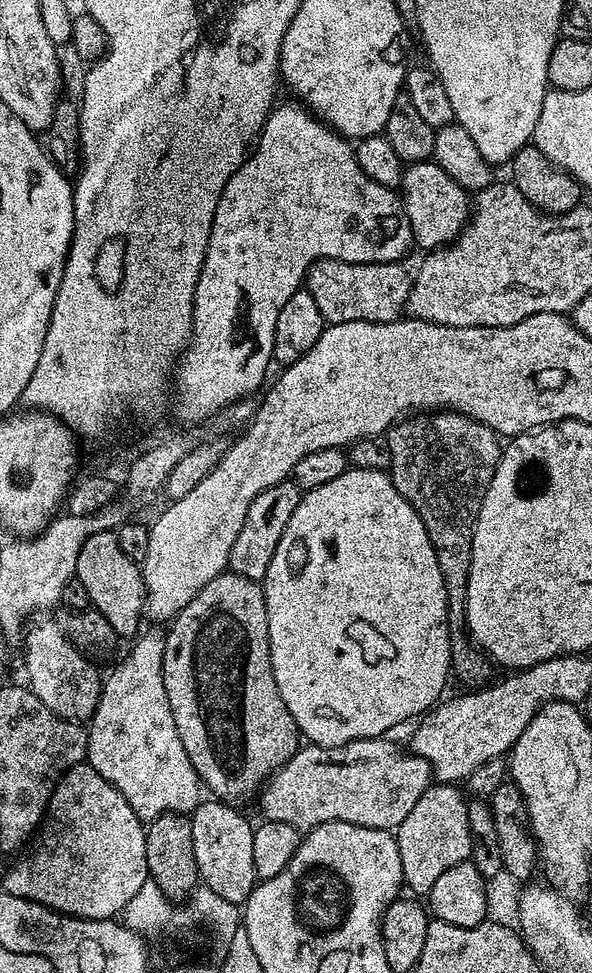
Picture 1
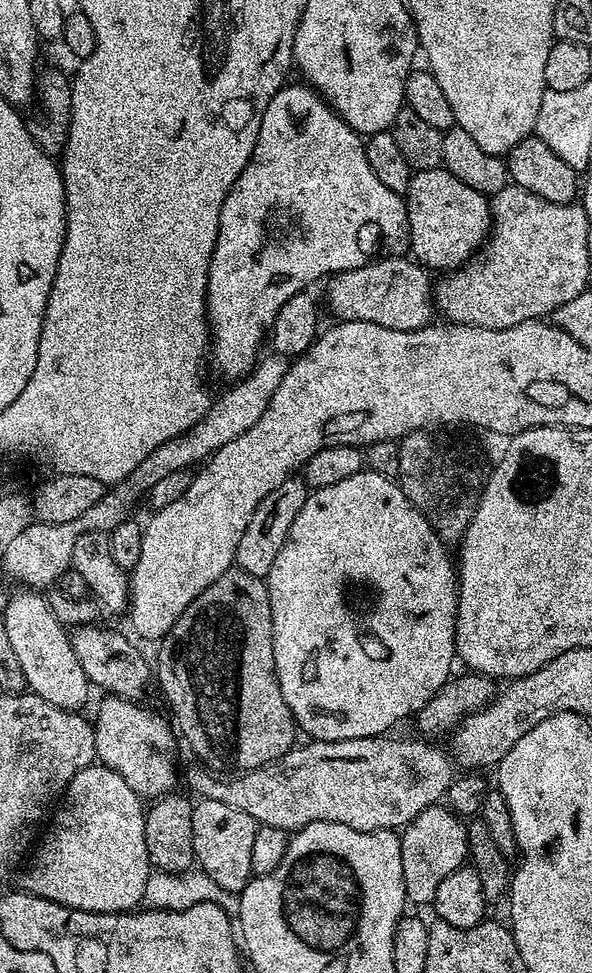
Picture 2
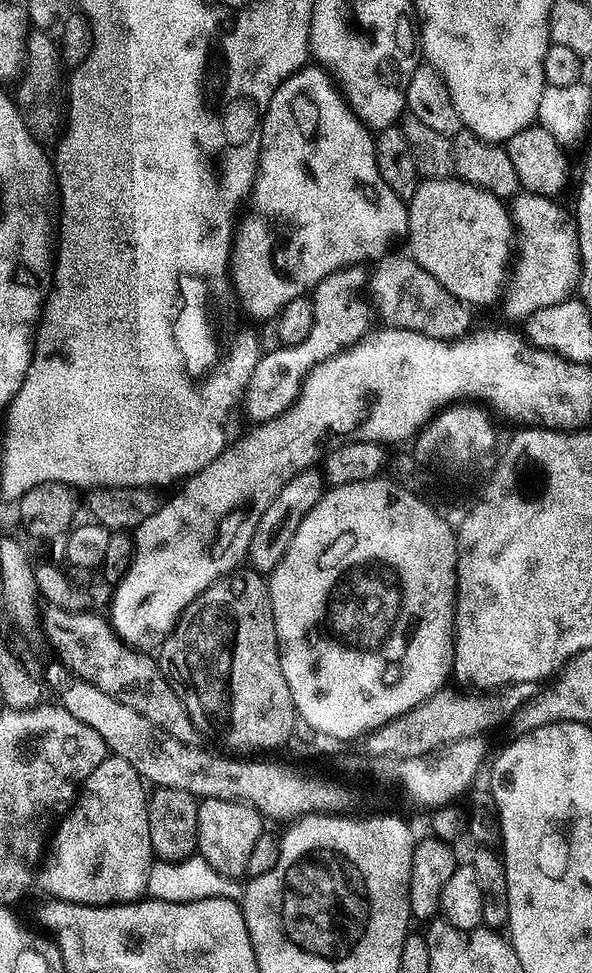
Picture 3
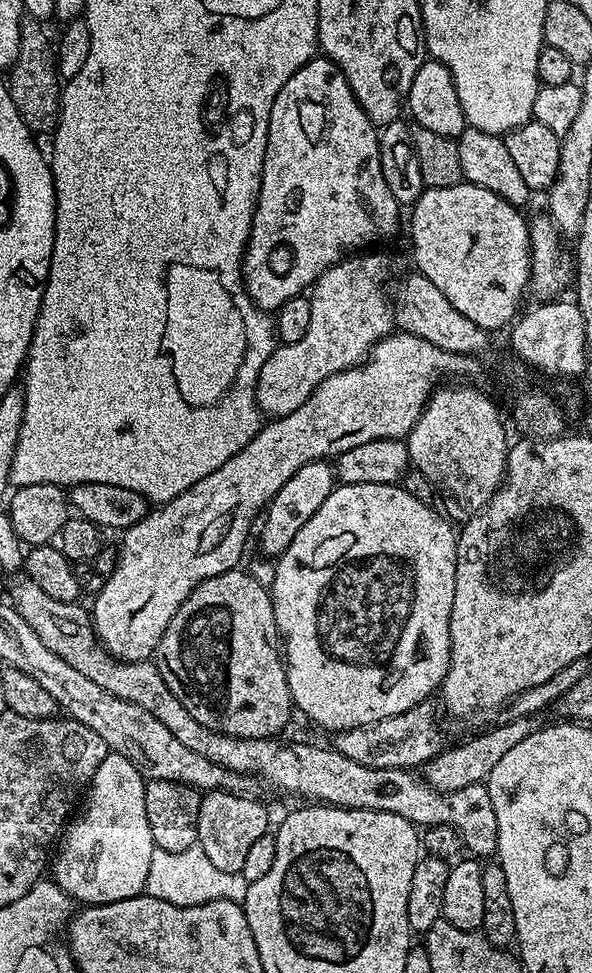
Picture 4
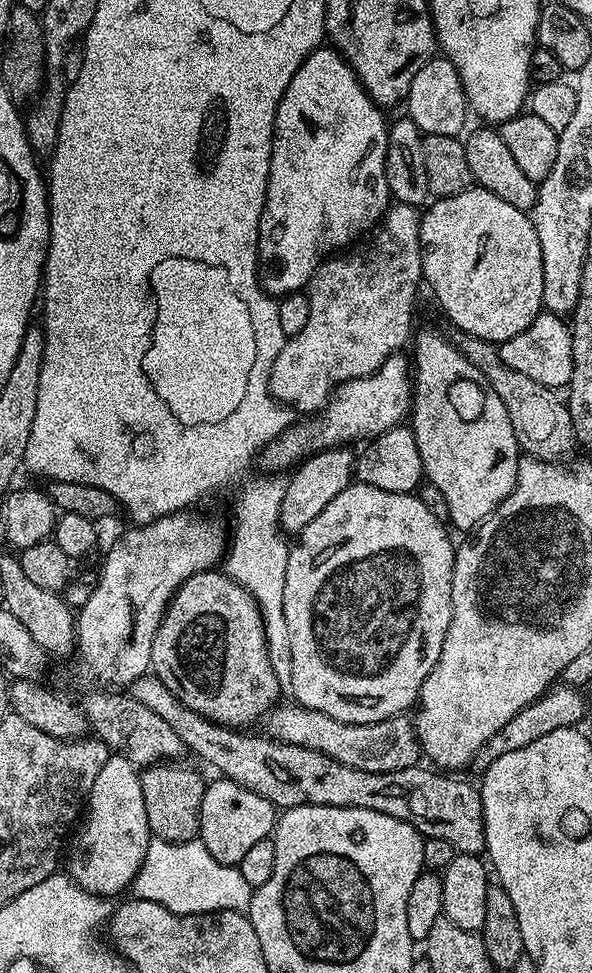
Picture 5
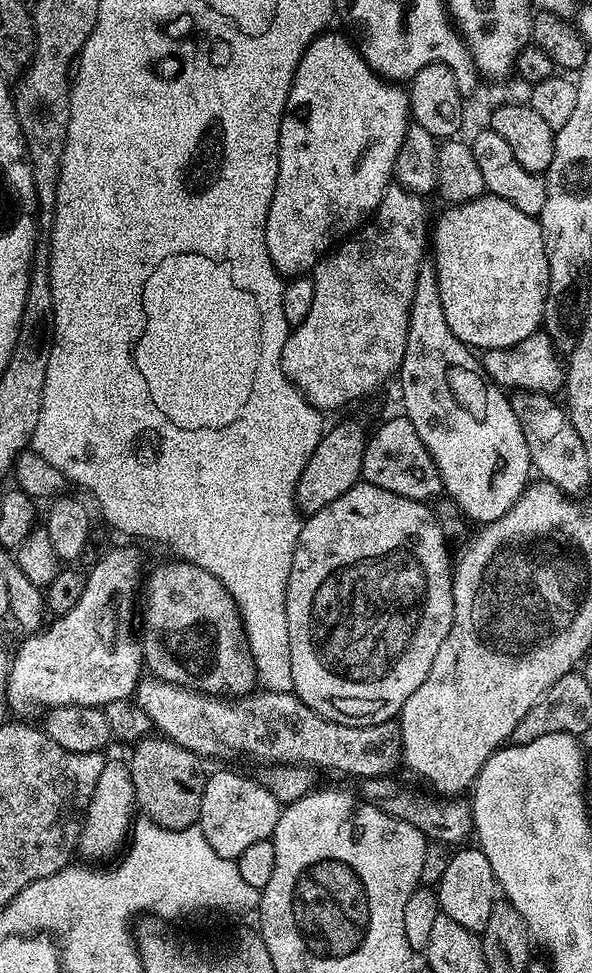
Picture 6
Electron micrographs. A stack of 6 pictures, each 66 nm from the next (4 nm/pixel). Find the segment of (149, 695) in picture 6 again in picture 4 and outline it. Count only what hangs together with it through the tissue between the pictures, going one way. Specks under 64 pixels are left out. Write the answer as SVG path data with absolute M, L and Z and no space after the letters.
M428 702L419 704L402 714L394 714L390 718L382 718L378 722L367 724L364 728L337 731L334 747L337 752L362 766L419 769L429 760L433 760L446 744L443 734L440 733L440 724L436 721L436 712L430 705Z

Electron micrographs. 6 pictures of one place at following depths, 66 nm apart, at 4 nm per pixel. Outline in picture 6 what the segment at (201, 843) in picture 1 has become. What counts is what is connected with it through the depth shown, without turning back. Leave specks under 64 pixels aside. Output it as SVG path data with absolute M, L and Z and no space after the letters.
M216 772L208 776L208 781L202 794L202 810L200 811L199 828L202 834L206 834L206 842L210 842L210 847L216 853L222 854L222 858L235 860L249 846L254 846L254 842L262 842L269 839L272 832L278 826L278 818L282 811L279 800L270 794L270 790L264 787L259 779L251 780L248 776L243 776L240 772Z

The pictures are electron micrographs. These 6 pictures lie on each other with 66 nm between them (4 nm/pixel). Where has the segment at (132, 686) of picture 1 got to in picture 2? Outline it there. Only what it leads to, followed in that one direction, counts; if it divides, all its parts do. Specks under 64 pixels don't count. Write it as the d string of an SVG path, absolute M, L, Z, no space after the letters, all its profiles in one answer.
M111 694L103 698L105 700L94 715L99 763L122 774L126 786L142 798L169 795L176 784L176 760L168 753L172 748L172 732L174 736L169 717L159 716L152 708L143 708L145 705L135 700L123 700L121 696Z

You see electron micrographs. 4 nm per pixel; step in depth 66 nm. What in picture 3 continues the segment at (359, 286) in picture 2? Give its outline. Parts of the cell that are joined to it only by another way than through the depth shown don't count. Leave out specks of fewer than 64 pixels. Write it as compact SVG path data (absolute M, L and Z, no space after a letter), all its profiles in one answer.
M389 254L382 260L375 261L376 268L366 280L368 296L372 299L371 307L381 316L383 323L390 328L414 330L439 340L454 340L473 327L472 316L468 313L469 305L451 296L449 292L411 255L396 256Z

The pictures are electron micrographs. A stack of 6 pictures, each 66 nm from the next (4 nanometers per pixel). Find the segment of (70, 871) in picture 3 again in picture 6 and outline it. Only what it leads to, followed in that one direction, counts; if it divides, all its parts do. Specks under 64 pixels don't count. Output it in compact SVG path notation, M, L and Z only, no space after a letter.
M105 759L102 774L98 774L98 786L94 786L90 806L84 813L78 845L79 855L84 855L88 860L108 860L116 851L119 853L125 847L134 828L134 817L137 812L131 767L125 761L123 764L120 760Z

